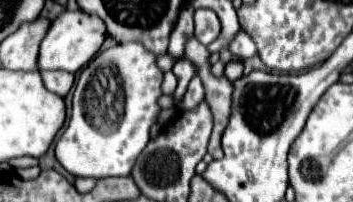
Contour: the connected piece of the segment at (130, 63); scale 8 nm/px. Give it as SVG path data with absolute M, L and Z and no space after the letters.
M140 41L118 43L102 53L98 53L80 73L74 89L70 123L56 141L56 159L74 177L116 177L130 175L132 167L150 141L150 129L156 125L160 115L158 99L162 97L162 77L154 53L150 53Z

